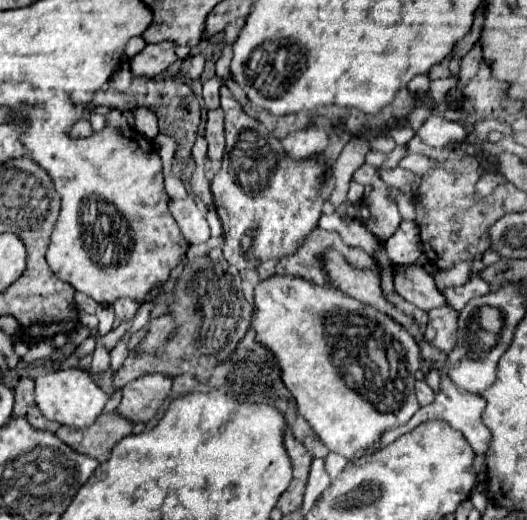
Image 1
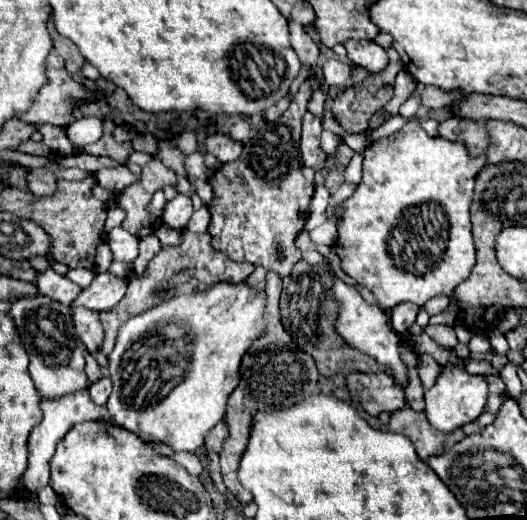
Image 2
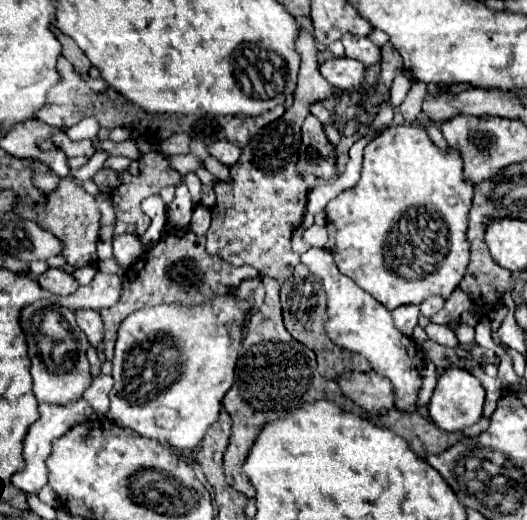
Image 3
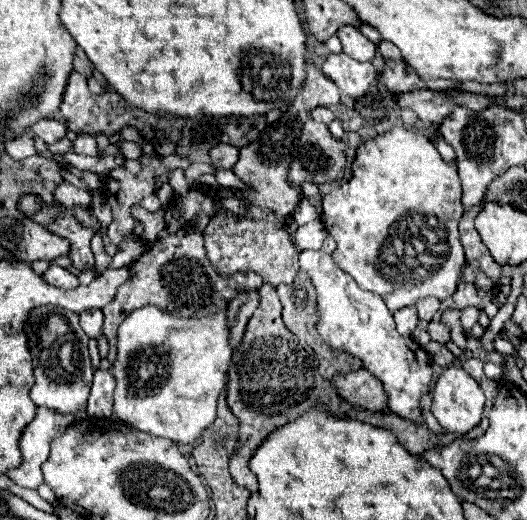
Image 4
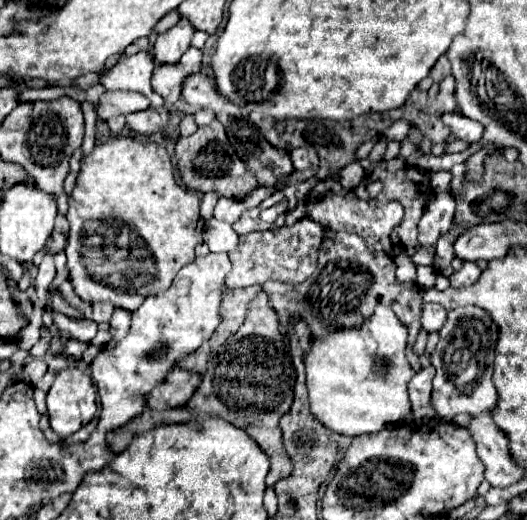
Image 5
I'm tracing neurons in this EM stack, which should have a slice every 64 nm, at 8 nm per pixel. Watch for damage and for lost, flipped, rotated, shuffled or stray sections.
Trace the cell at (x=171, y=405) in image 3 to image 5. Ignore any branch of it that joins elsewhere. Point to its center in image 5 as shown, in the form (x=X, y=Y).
(x=356, y=380)

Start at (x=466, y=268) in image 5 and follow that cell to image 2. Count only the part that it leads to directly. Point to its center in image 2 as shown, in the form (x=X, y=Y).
(x=59, y=288)

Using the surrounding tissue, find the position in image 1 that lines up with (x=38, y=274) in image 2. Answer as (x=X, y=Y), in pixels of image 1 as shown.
(x=488, y=274)

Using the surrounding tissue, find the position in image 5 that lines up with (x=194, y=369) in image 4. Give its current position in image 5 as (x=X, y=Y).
(x=332, y=369)

